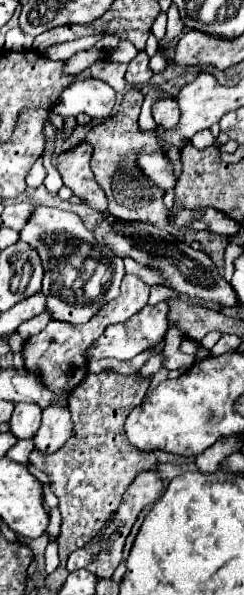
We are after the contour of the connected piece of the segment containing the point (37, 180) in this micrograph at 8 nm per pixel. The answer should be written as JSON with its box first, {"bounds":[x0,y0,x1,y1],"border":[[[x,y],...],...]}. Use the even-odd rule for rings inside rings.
{"bounds":[25,155,47,188],"border":[[[43,155],[37,159],[37,164],[33,164],[33,168],[29,170],[27,178],[25,178],[25,184],[31,186],[31,188],[37,188],[43,184],[47,172],[45,172],[45,166],[43,166]]]}

